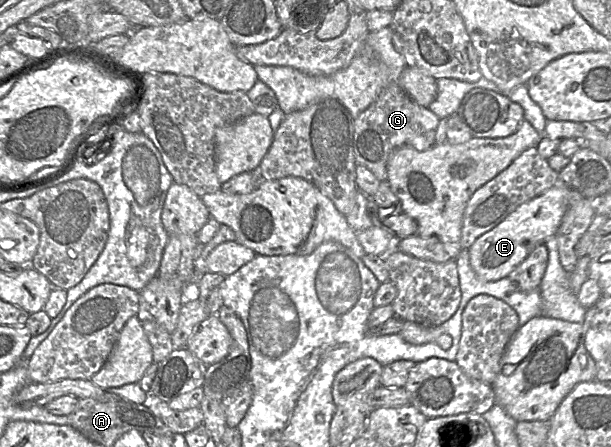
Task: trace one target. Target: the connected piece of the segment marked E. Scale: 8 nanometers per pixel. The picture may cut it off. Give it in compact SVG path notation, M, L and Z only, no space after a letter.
M557 184L541 195L521 204L503 221L484 233L468 248L470 265L484 281L505 278L531 251L555 235L568 207L583 196L575 189Z

